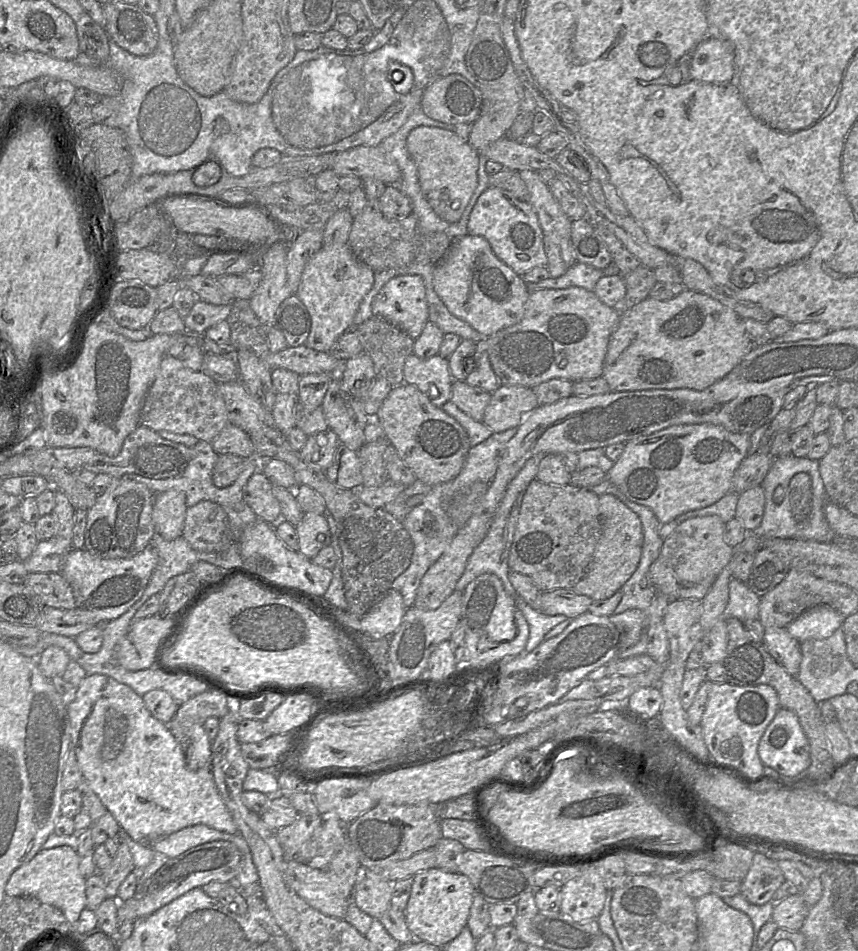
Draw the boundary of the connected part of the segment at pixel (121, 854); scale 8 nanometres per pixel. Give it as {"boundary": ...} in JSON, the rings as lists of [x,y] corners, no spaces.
{"boundary":[[[121,842],[107,869],[97,871],[104,882],[108,898],[115,898],[120,884],[134,871],[135,865],[129,847]]]}

